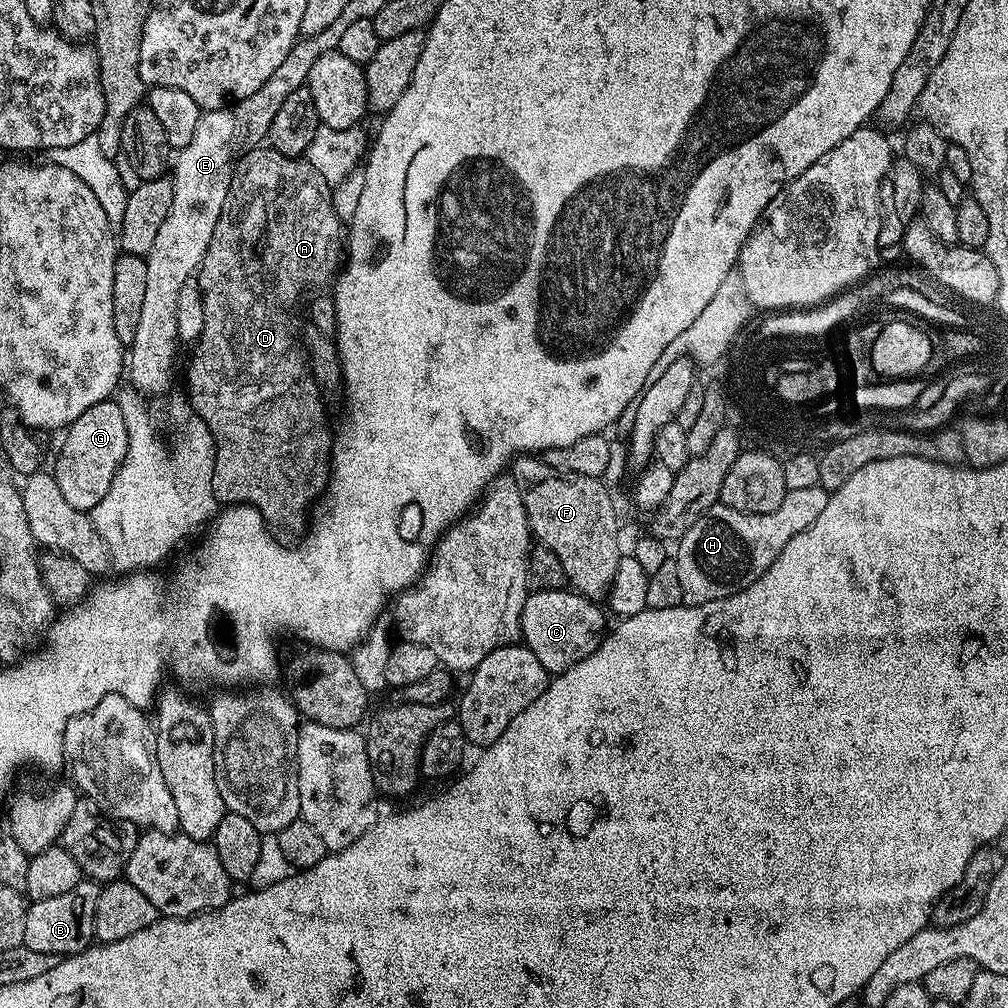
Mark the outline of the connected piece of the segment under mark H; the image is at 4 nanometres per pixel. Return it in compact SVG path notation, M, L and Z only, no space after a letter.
M819 484L806 490L788 490L778 510L770 514L742 514L717 503L705 512L679 537L680 545L674 548L684 604L705 604L746 590L782 554L786 542L794 534L802 534L826 510L829 493Z

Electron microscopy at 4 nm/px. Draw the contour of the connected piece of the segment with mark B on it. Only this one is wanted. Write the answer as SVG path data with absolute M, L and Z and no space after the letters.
M81 879L80 885L70 894L59 895L58 898L32 900L28 904L26 914L26 930L23 947L38 950L38 954L50 954L67 958L93 947L96 940L96 907L100 897L101 885L87 879Z

